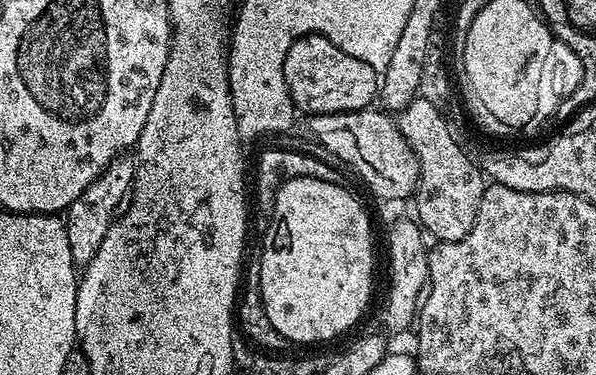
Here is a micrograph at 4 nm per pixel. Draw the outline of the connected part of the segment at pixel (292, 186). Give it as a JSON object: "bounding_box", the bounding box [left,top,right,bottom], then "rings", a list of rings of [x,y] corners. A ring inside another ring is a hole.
{"bounding_box":[259,177,373,345],"rings":[[[311,177],[287,179],[277,188],[271,224],[273,224],[273,236],[270,237],[265,252],[260,252],[259,255],[261,260],[261,295],[267,317],[271,319],[271,324],[279,334],[293,345],[295,343],[321,343],[324,339],[333,339],[336,335],[343,334],[348,327],[355,326],[360,321],[365,306],[369,303],[369,294],[373,291],[373,231],[369,228],[369,215],[361,208],[360,201],[341,183],[328,183]]]}

